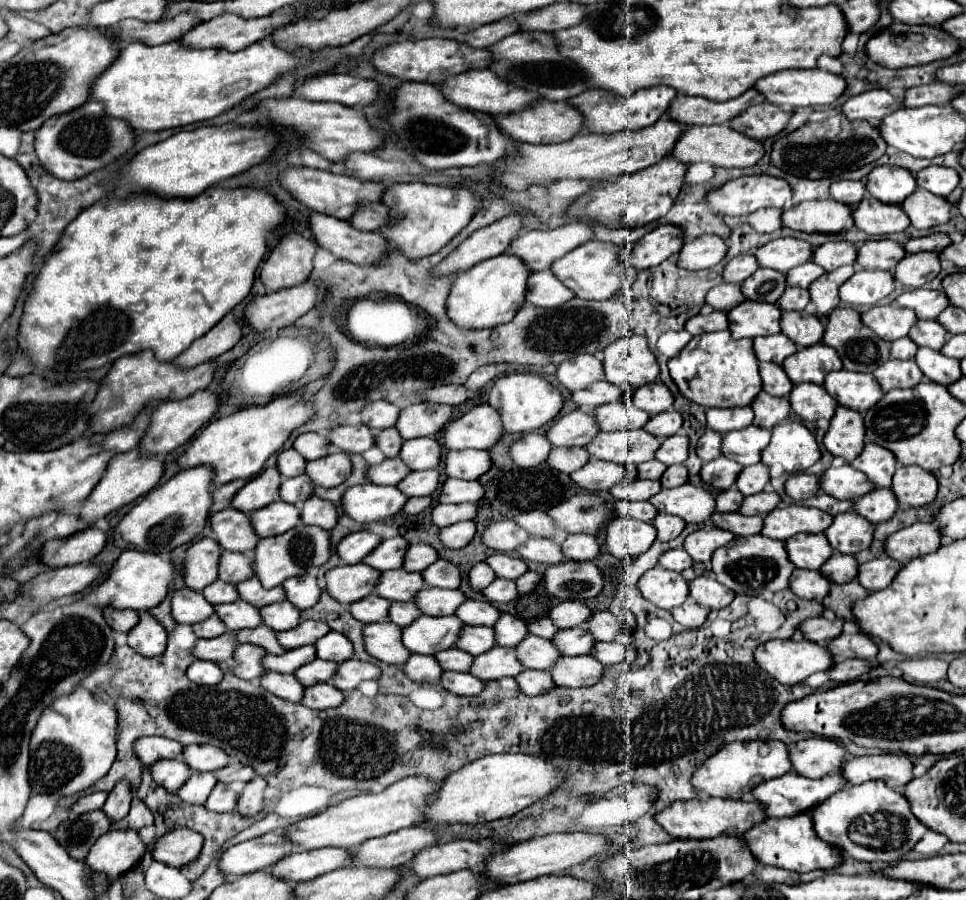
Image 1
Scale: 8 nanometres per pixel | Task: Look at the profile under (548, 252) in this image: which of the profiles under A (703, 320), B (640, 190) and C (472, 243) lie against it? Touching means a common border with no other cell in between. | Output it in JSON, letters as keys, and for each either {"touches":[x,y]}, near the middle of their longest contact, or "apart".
{"A":"apart","B":{"touches":[581,219]},"C":{"touches":[513,239]}}

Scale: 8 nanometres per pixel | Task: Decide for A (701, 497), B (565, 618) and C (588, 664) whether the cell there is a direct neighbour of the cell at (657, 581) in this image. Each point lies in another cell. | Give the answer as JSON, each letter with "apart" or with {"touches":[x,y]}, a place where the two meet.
{"A":"apart","B":"apart","C":"apart"}

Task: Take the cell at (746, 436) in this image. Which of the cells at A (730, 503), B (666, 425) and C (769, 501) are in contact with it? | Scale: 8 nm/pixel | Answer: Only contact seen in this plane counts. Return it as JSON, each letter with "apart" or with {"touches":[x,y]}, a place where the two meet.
{"A":"apart","B":"apart","C":"apart"}

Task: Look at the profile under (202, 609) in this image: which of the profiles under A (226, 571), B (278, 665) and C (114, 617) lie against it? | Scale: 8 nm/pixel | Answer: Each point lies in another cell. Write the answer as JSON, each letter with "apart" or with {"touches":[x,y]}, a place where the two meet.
{"A":"apart","B":"apart","C":"apart"}

